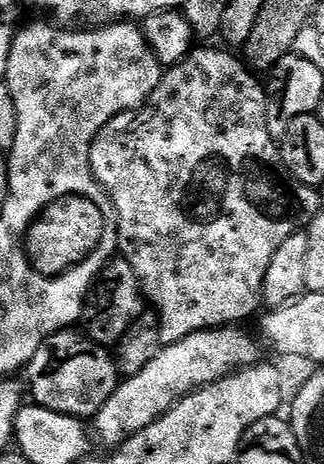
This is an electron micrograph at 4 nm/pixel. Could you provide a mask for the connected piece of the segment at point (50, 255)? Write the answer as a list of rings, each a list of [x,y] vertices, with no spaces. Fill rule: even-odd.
[[[61,192],[61,196],[49,196],[33,216],[29,216],[29,224],[21,228],[21,256],[25,256],[25,264],[29,264],[29,272],[37,276],[37,280],[65,280],[69,272],[77,272],[77,268],[85,268],[101,248],[105,248],[105,240],[109,240],[109,232],[117,232],[117,212],[113,208],[105,208],[108,200],[97,200],[97,196],[89,196],[89,192]]]

